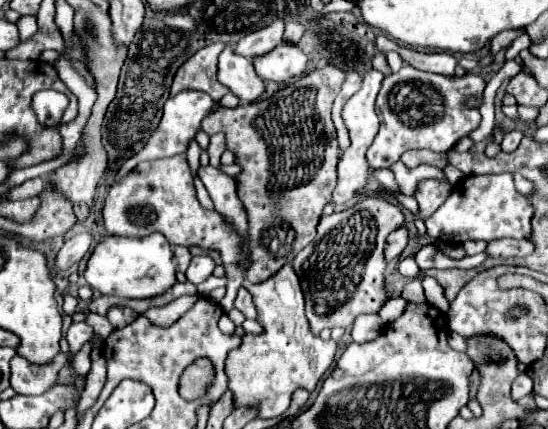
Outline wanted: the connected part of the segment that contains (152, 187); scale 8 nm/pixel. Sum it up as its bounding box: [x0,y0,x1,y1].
[102,155,244,313]

